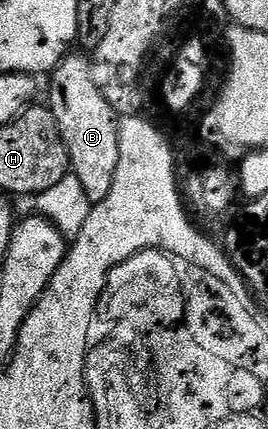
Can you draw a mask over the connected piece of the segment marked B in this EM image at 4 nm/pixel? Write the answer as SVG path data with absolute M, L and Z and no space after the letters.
M67 55L60 61L49 77L48 107L60 126L64 146L68 146L72 175L80 180L90 203L95 205L108 198L108 190L112 190L112 181L116 178L116 166L120 166L119 121L92 78L91 61L74 55Z

